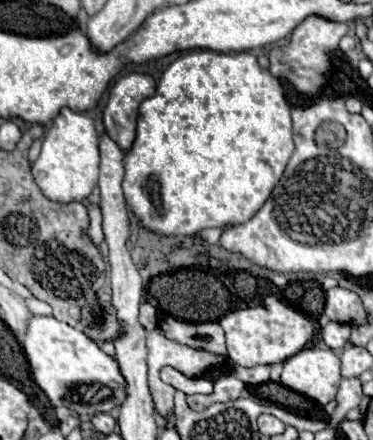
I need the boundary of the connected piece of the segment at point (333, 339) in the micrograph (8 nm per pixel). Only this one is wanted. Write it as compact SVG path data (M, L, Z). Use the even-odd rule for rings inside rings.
M330 321L324 329L322 329L322 339L330 349L342 349L346 347L346 343L350 343L350 325L346 323L334 323Z

